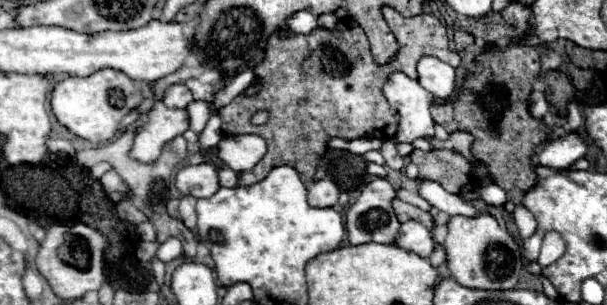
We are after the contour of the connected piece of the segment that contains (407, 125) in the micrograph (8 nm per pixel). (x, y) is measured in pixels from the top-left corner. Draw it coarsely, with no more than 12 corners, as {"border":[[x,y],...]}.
{"border":[[404,73],[384,95],[400,115],[396,143],[434,137],[434,97]]}

